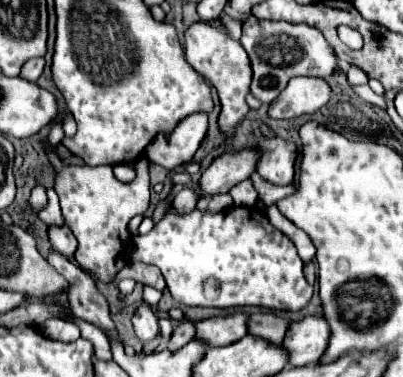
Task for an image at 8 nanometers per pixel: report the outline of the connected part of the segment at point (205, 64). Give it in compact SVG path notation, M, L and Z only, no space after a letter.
M194 23L194 25L190 25L184 33L184 47L186 47L188 63L196 71L206 75L206 79L216 87L220 103L222 103L222 113L220 113L218 125L220 125L220 131L226 137L232 137L234 127L248 113L246 95L250 93L252 67L250 67L250 59L248 59L244 47L238 41L228 39L228 35L222 35L222 29L218 29L212 23Z

